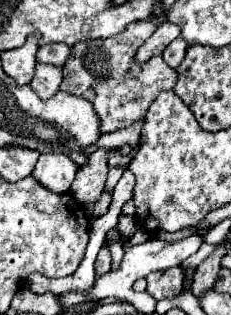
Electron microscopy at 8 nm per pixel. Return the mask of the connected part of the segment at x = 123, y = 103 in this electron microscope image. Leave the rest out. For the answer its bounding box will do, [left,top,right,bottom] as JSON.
[60,20,178,132]

